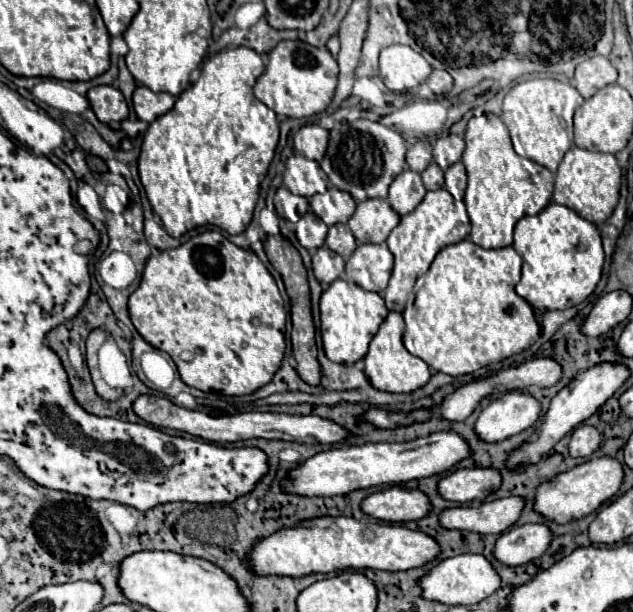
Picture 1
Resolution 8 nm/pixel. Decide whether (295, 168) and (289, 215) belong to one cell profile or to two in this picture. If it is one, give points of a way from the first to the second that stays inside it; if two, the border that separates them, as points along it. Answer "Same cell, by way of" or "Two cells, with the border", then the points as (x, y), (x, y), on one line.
Two cells, with the border (281, 184), (283, 186), (286, 186), (292, 193), (295, 193), (296, 195), (302, 195), (302, 197), (305, 198), (309, 198)

